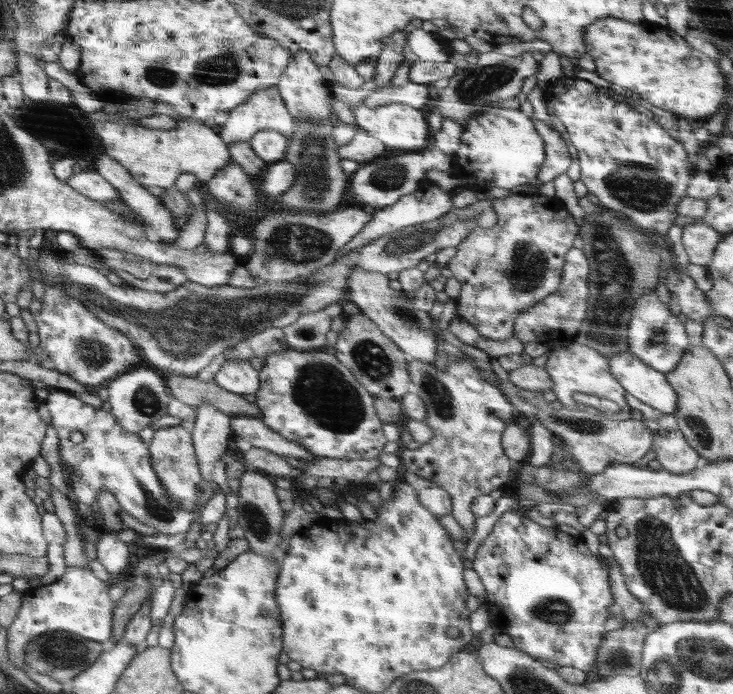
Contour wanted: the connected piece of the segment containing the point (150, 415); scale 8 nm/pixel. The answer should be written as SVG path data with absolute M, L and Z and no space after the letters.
M136 366L128 372L114 377L105 385L108 389L107 410L124 427L124 430L134 433L140 432L154 420L160 420L169 415L168 404L171 402L169 388L165 384L165 375L156 373L150 368Z

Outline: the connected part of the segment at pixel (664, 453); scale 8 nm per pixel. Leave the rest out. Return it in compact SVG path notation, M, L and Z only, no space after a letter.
M659 427L653 432L652 450L656 451L656 460L662 465L662 470L671 474L686 474L696 469L699 454L687 441L680 430L668 431Z

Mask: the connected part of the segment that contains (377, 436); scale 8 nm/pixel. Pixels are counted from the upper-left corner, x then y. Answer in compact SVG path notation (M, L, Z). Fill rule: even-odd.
M287 349L265 359L266 364L259 372L260 388L253 394L267 428L318 457L378 458L387 438L372 396L335 356L324 349L310 352Z

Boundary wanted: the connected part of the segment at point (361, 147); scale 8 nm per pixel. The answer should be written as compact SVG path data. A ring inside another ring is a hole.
M363 128L355 130L355 136L346 146L338 147L340 158L352 159L361 164L386 155L388 148Z

